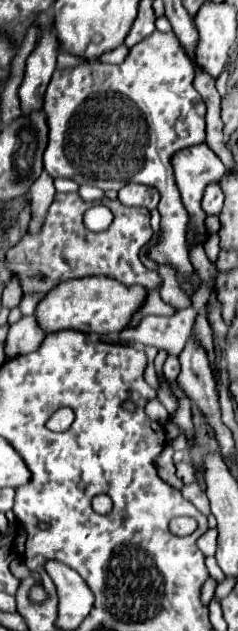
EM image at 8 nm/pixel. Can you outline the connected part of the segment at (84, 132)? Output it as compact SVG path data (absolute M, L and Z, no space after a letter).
M154 31L150 37L146 37L142 43L134 45L126 57L124 63L120 65L104 65L104 63L80 63L76 65L74 69L68 67L68 69L56 69L54 75L52 75L52 81L46 89L46 97L44 97L44 113L46 113L46 121L48 121L48 147L44 151L44 169L52 175L52 177L70 177L74 179L78 185L92 185L92 187L98 187L102 191L108 191L108 189L122 189L122 185L126 183L146 183L146 185L154 185L162 199L160 199L160 215L162 215L162 221L160 221L160 229L162 229L162 243L158 247L154 247L150 251L150 259L158 261L158 263L170 263L178 269L178 281L180 281L180 287L186 289L184 281L186 281L186 275L192 271L192 263L188 259L188 249L186 249L186 229L188 229L188 213L180 201L180 193L178 193L178 187L174 183L174 175L172 175L172 167L170 167L170 159L176 151L184 149L184 147L192 147L192 145L198 145L198 143L204 143L206 139L206 121L204 121L204 115L206 115L206 105L204 101L200 99L200 93L194 89L192 81L194 81L194 61L192 57L186 53L186 49L180 45L180 41L176 39L176 35L170 31L170 33L160 33L160 31Z

